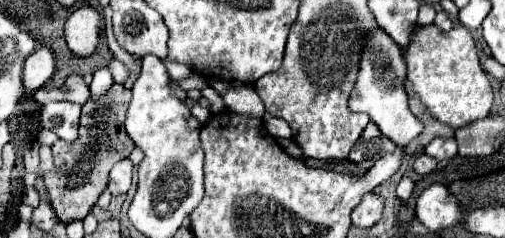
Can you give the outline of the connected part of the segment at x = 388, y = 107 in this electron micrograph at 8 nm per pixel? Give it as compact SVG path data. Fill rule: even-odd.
M376 27L374 49L370 49L370 53L366 53L366 49L362 51L360 71L358 71L356 85L350 93L348 109L354 113L370 115L370 119L378 125L378 129L388 139L392 139L396 145L402 147L422 133L422 123L412 115L408 107L408 93L404 91L404 79L406 79L406 61L400 45L394 39L390 39L382 27ZM378 57L386 57L386 65L390 65L390 69L374 69L374 61L378 61Z

